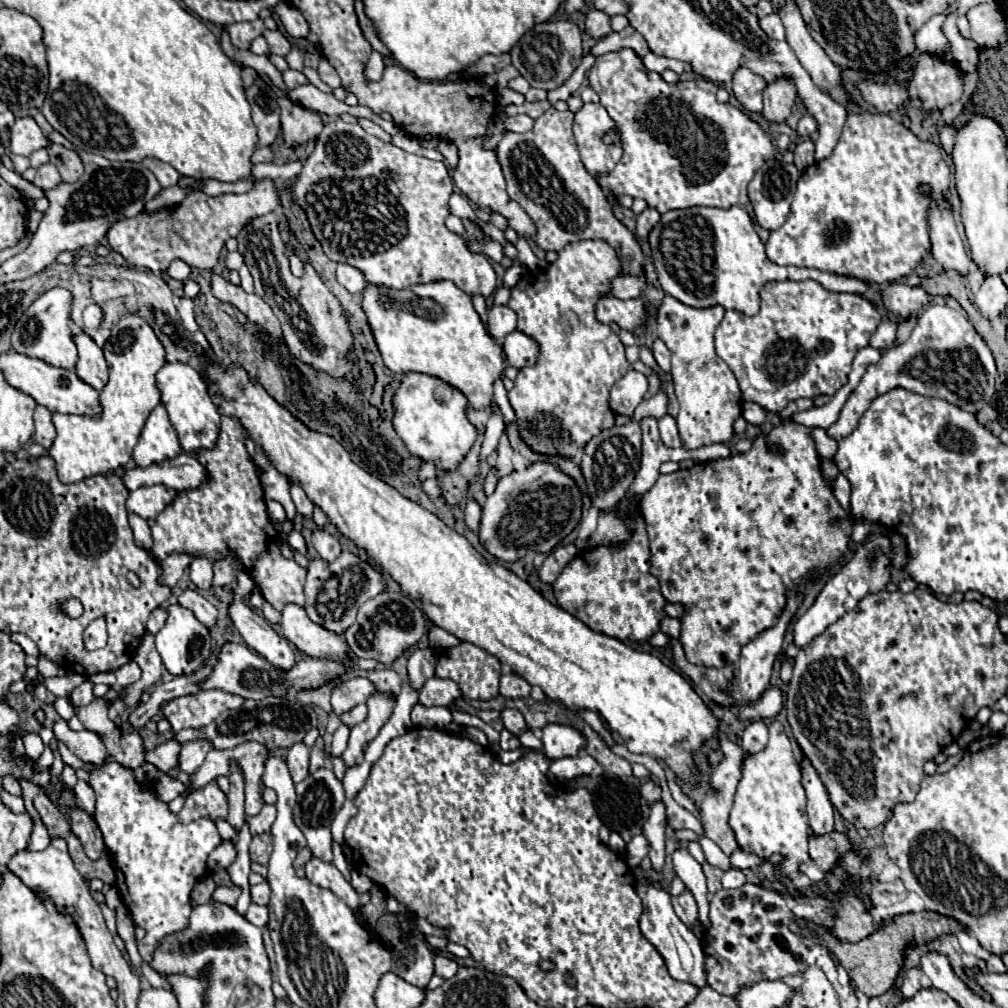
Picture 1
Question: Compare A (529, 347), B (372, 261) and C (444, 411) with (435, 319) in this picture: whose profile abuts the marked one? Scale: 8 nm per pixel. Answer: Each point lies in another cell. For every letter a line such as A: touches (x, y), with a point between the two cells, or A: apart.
A: touches (503, 353)
B: touches (422, 283)
C: touches (444, 380)

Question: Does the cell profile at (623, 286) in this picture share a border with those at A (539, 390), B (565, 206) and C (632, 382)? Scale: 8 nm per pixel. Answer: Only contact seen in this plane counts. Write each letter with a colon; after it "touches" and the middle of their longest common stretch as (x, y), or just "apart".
A: touches (610, 282)
B: touches (632, 276)
C: apart

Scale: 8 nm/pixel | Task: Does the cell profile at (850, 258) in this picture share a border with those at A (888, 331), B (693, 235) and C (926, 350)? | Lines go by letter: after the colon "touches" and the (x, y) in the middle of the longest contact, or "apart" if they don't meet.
A: apart
B: touches (811, 267)
C: apart

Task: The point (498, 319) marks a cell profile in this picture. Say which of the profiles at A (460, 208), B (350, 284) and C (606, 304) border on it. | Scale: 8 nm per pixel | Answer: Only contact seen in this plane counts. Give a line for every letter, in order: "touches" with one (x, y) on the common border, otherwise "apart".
A: apart
B: apart
C: apart

